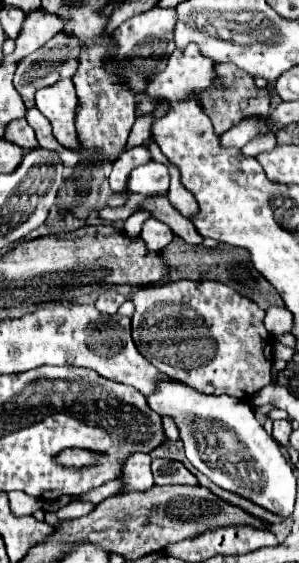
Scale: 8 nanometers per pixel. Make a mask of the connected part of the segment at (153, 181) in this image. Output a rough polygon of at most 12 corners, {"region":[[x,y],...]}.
{"region":[[147,162],[127,180],[129,194],[167,194],[167,166]]}

